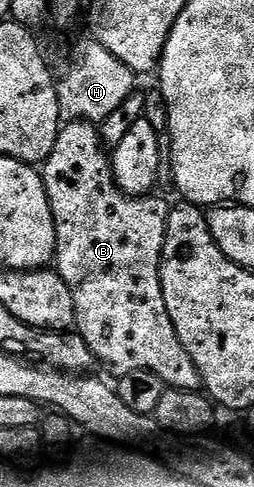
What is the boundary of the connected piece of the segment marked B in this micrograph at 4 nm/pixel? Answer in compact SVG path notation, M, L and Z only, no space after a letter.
M87 120L68 121L60 128L59 134L57 135L57 143L53 143L53 151L41 165L43 186L47 192L51 215L55 224L53 269L61 279L65 279L65 283L69 287L69 291L73 297L73 307L75 308L74 328L77 330L79 337L85 339L85 343L89 347L91 354L94 355L96 362L102 363L104 361L105 364L119 369L118 371L148 369L149 371L153 371L153 375L157 375L162 379L164 386L172 389L198 390L201 385L199 372L189 355L189 351L185 351L181 339L177 339L177 331L169 319L169 311L165 307L165 295L161 291L159 264L161 263L163 244L165 243L165 227L167 226L167 211L169 208L168 202L163 202L161 198L155 197L156 195L130 197L128 193L122 193L115 186L115 176L111 174L110 156L106 152L103 154L103 152L105 152L105 146L99 140L98 128L92 122Z

